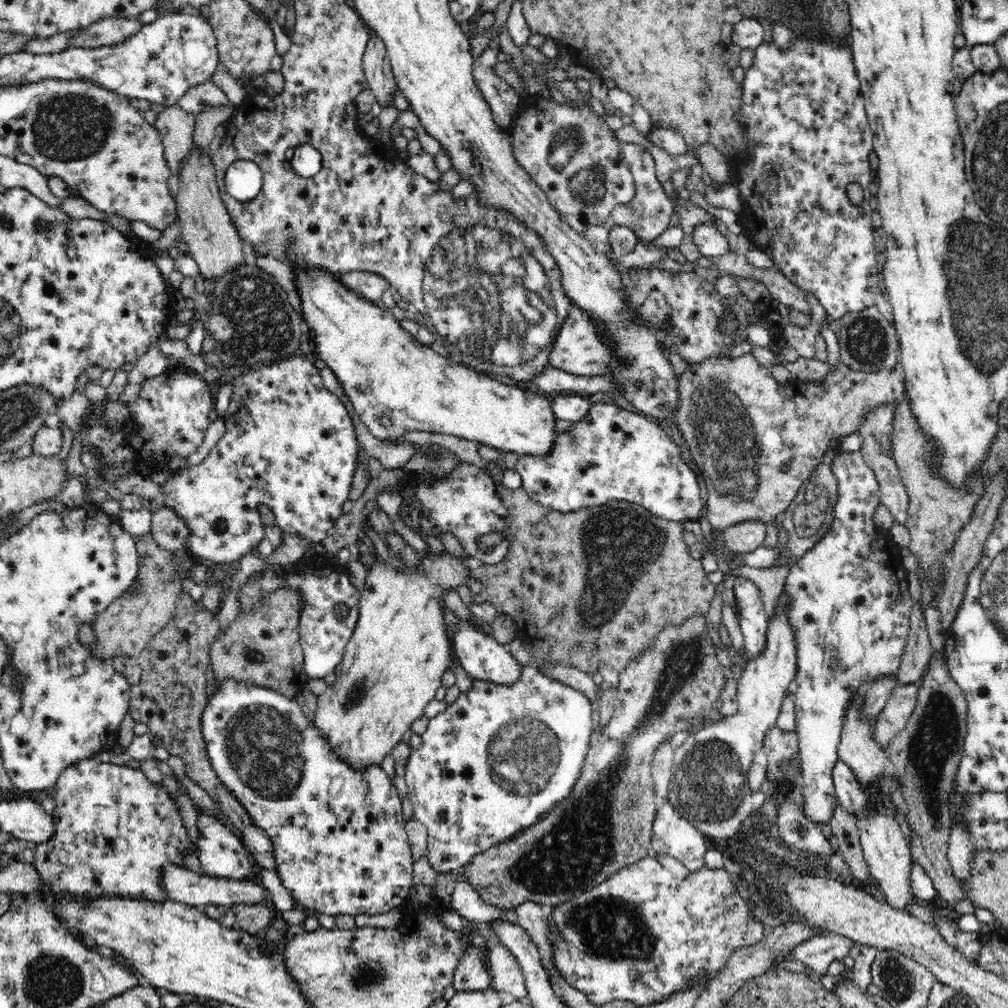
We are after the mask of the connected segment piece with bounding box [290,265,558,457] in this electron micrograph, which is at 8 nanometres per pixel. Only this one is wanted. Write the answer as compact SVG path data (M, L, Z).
M290 265L291 270L295 274L295 284L302 305L303 323L308 326L308 332L312 334L312 345L318 355L318 364L330 369L350 399L360 422L366 426L367 430L375 437L382 441L394 441L402 438L404 434L411 431L424 431L438 434L460 436L460 438L468 441L478 441L480 445L490 446L492 449L500 450L500 452L516 452L519 456L544 457L555 448L556 444L556 424L557 416L551 407L551 402L547 397L532 393L528 390L520 389L517 386L507 384L504 379L494 379L488 374L480 375L473 371L470 367L463 364L454 364L438 352L434 351L430 345L422 344L412 334L409 334L398 320L392 316L390 310L385 309L380 303L373 303L369 300L361 298L360 294L354 294L350 289L344 288L340 281L336 281L336 274L324 269L300 269L297 266Z

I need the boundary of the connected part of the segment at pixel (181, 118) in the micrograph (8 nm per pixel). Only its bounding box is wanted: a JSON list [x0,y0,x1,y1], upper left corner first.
[155,106,197,198]

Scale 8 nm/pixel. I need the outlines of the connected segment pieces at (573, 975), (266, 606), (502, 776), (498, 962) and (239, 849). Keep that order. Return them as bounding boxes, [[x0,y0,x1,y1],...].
[[550,857,767,1007],[208,586,308,698],[405,666,594,874],[490,940,527,998],[197,814,250,880]]

